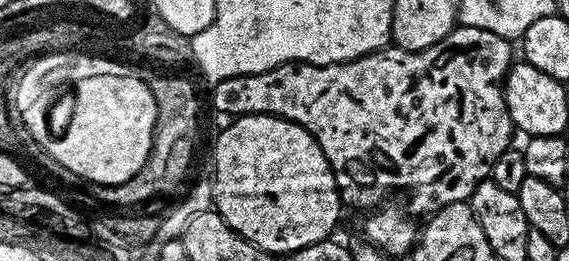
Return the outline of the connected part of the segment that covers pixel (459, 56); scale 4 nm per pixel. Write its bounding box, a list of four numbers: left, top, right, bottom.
[212,26,515,214]

